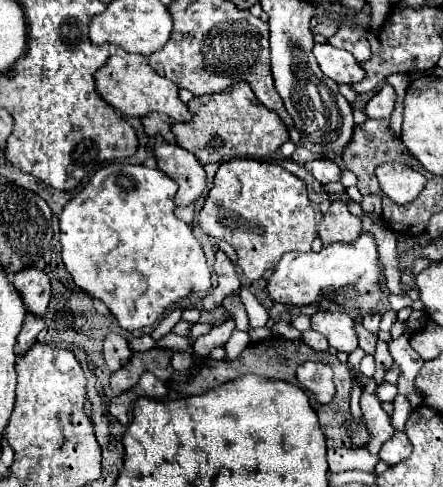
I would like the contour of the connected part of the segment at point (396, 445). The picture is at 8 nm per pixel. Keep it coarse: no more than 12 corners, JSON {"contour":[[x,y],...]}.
{"contour":[[395,432],[379,452],[383,462],[397,464],[411,456],[411,442]]}

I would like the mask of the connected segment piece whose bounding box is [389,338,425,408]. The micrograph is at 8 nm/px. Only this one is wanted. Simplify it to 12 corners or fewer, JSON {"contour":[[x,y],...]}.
{"contour":[[407,338],[389,340],[399,366],[397,388],[413,408],[423,400],[415,388],[423,360]]}

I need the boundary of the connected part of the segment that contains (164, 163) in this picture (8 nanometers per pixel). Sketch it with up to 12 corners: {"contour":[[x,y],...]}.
{"contour":[[155,136],[157,168],[179,186],[177,206],[205,190],[205,170],[189,150]]}

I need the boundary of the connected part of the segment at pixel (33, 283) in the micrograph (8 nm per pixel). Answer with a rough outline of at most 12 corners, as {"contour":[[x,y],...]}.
{"contour":[[35,268],[15,274],[27,312],[43,318],[51,284]]}

